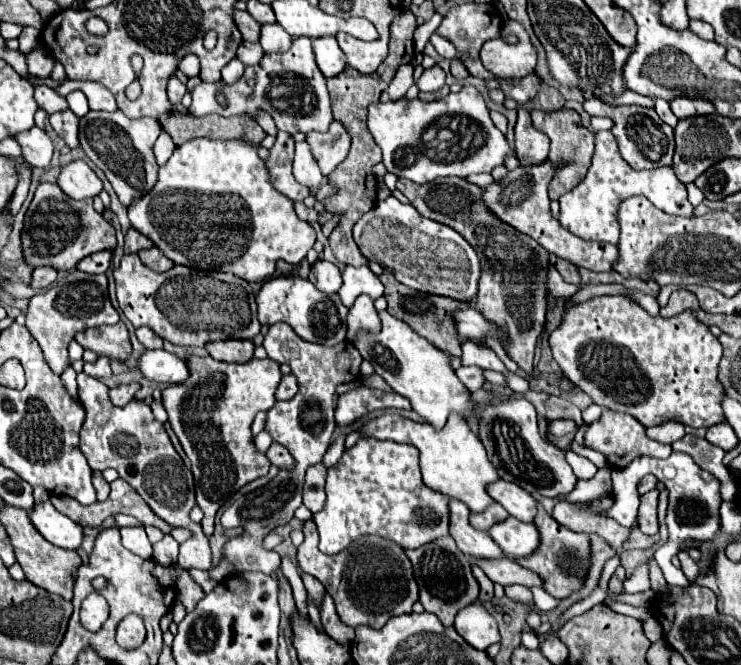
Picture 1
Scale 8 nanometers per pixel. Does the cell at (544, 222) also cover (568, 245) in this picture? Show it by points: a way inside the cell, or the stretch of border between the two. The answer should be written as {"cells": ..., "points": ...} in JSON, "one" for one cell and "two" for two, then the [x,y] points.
{"cells":"one","points":[[557,236]]}

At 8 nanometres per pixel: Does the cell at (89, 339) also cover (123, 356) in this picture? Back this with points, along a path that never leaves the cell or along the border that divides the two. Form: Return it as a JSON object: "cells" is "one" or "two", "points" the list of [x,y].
{"cells":"one","points":[[108,347]]}

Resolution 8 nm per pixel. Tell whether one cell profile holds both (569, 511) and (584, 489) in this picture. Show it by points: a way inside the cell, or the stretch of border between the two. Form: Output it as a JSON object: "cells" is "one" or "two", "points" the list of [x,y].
{"cells":"two","points":[[560,500],[565,499],[569,502],[583,503],[593,501],[594,499],[599,499],[604,495],[613,494]]}

